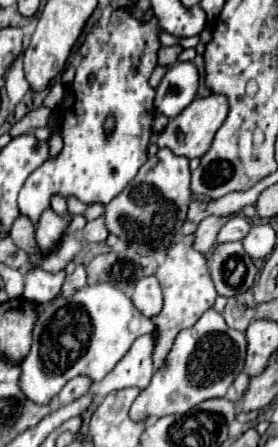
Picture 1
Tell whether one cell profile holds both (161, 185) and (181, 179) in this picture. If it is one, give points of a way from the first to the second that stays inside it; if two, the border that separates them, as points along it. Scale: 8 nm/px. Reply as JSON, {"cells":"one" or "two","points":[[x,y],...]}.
{"cells":"one","points":[[171,180]]}

